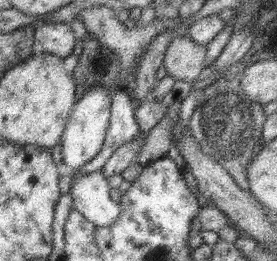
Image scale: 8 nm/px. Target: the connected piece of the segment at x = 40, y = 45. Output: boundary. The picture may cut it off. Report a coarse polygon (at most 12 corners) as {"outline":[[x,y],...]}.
{"outline":[[64,23],[35,25],[35,54],[63,60],[76,38]]}

